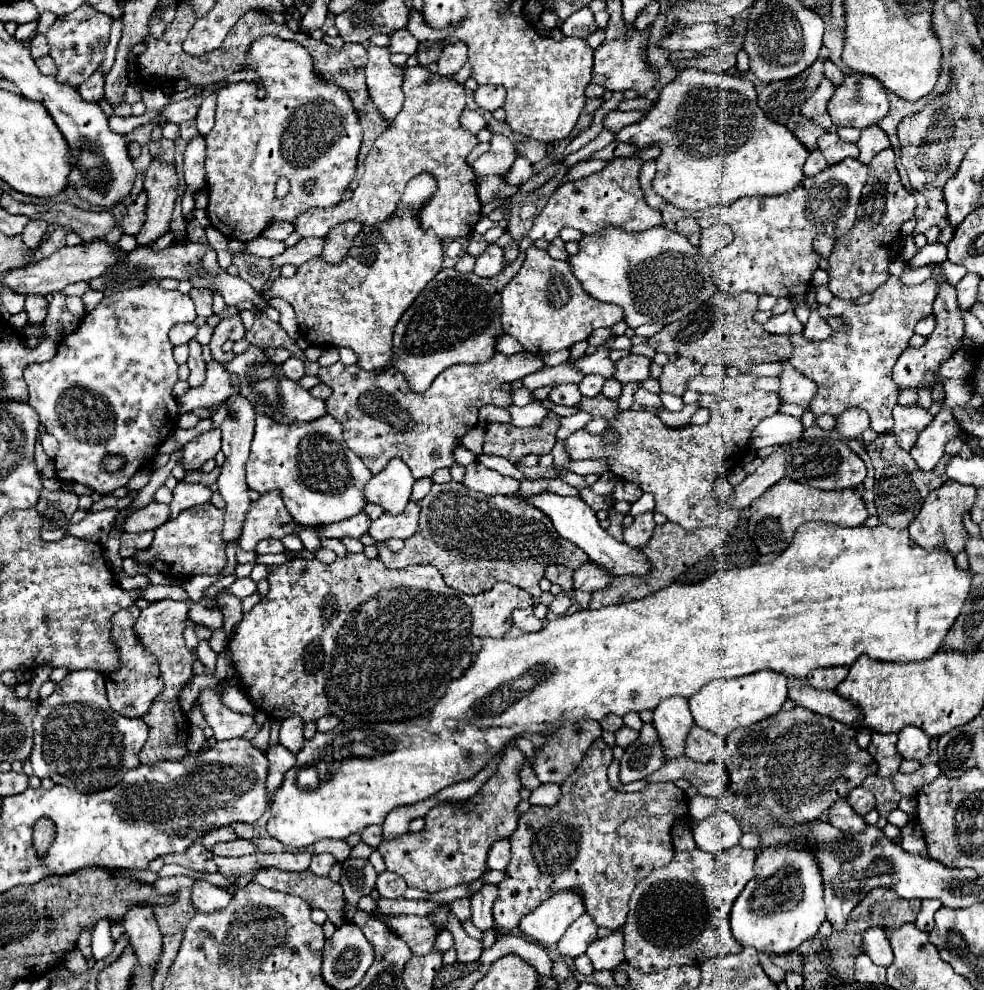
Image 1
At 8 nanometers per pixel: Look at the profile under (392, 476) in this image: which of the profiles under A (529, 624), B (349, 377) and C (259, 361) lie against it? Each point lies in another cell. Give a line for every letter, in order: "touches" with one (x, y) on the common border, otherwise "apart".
A: apart
B: touches (403, 462)
C: apart

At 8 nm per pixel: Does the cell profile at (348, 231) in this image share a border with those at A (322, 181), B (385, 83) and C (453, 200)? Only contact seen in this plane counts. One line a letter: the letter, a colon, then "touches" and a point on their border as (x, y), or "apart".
A: apart
B: apart
C: touches (343, 223)

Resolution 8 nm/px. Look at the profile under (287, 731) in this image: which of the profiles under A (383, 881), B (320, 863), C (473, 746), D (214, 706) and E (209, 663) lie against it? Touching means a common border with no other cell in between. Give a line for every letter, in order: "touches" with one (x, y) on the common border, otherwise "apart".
A: apart
B: apart
C: touches (301, 747)
D: apart
E: apart

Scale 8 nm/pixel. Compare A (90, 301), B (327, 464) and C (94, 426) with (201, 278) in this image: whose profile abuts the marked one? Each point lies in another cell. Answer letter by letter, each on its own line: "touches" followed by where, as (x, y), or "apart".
A: touches (98, 290)
B: apart
C: touches (131, 287)

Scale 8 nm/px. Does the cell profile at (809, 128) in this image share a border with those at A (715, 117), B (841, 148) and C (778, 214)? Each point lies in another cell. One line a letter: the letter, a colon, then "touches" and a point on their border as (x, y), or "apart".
A: touches (797, 139)
B: touches (817, 139)
C: apart

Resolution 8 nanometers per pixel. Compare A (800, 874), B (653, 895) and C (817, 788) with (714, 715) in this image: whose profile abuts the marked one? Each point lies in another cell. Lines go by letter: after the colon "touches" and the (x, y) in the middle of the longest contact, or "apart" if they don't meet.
A: apart
B: apart
C: touches (753, 723)

